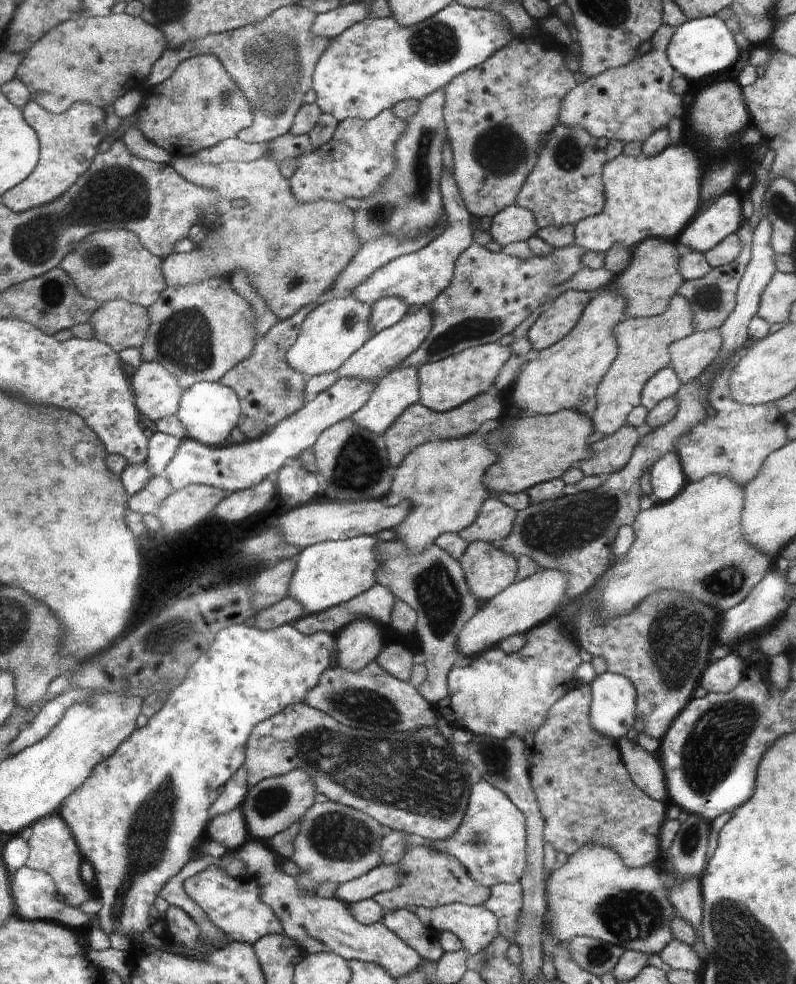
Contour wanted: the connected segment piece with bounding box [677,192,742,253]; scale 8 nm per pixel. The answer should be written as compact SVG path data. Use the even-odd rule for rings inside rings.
M731 192L720 195L680 233L677 241L690 251L707 253L723 242L728 235L735 233L742 222L742 206Z

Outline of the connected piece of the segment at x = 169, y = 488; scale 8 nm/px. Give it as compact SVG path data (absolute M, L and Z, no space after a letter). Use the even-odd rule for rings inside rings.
M166 474L158 475L146 489L131 498L131 510L143 515L158 516L164 501L175 491Z

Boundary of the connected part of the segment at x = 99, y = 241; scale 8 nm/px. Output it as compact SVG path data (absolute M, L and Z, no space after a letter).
M112 229L88 236L60 267L70 274L86 296L104 303L122 299L150 309L169 287L163 266L163 258L153 253L137 232Z

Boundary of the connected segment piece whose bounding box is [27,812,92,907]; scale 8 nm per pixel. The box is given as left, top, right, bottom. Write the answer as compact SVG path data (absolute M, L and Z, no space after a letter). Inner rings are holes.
M56 812L35 822L33 828L33 836L29 842L31 855L27 865L38 870L46 870L48 874L54 876L59 886L60 896L73 907L92 900L92 894L88 890L90 885L86 884L82 878L82 864L86 860L84 850L80 848L67 820Z

